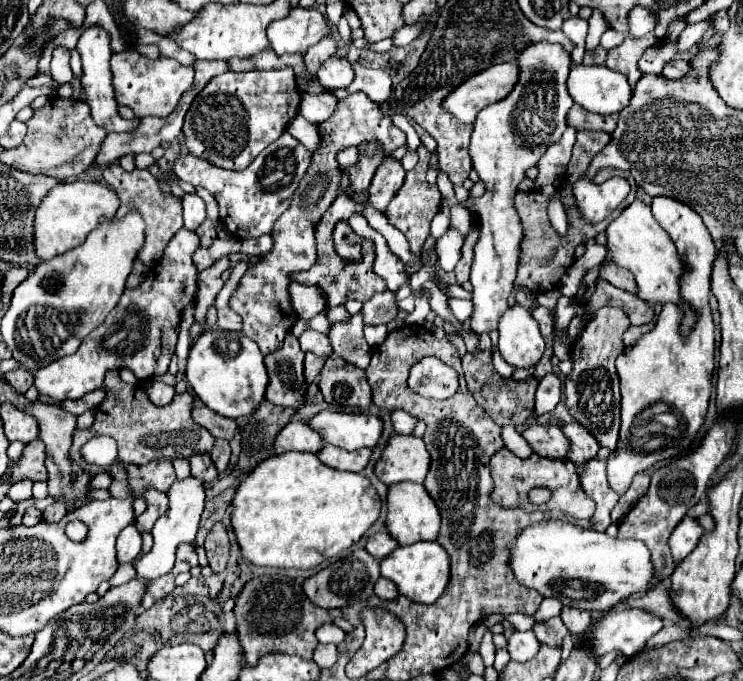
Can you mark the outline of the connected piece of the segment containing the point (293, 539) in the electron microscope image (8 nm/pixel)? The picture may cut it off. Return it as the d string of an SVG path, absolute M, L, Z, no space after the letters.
M284 452L260 462L240 482L238 492L232 500L232 524L242 548L242 556L256 566L306 570L320 566L324 558L328 560L348 552L380 516L380 498L374 500L374 506L362 506L362 496L368 492L370 486L372 484L366 476L330 468L322 464L316 454Z

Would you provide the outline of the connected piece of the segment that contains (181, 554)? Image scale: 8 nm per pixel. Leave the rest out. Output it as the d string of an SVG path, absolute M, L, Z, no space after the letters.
M182 543L178 546L176 551L177 561L186 561L191 567L198 566L197 554L193 554L193 549L190 544Z

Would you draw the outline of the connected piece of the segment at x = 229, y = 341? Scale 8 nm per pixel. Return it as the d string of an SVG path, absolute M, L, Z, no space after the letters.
M210 328L206 330L190 348L188 356L188 368L186 368L186 380L192 386L194 394L216 414L228 416L232 420L248 418L264 400L264 390L268 388L268 372L264 366L264 356L260 354L258 346L242 336L240 332L226 332L220 328Z

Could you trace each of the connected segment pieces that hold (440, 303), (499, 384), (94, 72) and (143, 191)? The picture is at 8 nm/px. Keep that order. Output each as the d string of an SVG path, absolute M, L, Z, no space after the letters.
M428 280L428 282L424 284L424 288L428 288L428 290L430 290L431 309L433 309L444 321L449 321L454 327L462 330L463 323L460 322L449 310L447 297L437 288L437 286L434 286L434 282L432 282L432 280Z
M480 334L480 350L476 354L466 354L462 358L462 366L464 366L464 376L468 382L468 390L474 396L474 400L488 412L488 416L500 424L500 426L520 426L524 424L530 414L532 414L532 400L534 400L534 392L538 386L536 378L526 378L526 380L504 380L492 366L492 358L490 358L490 336L488 334Z
M88 28L82 32L76 48L82 56L82 88L86 94L86 104L90 108L92 120L98 126L102 126L106 132L130 132L132 128L136 128L138 118L130 122L130 120L120 118L120 114L118 114L118 102L114 100L114 90L112 90L112 72L110 72L112 50L110 50L108 32L102 28Z
M112 164L104 170L104 178L108 182L110 188L114 188L114 192L118 194L120 198L120 210L116 212L114 218L124 218L128 212L140 212L140 216L144 218L146 222L146 242L144 242L144 248L138 252L138 260L146 266L146 268L152 268L156 264L156 260L160 260L168 240L184 226L182 222L182 204L176 196L172 194L164 194L158 180L148 172L148 170L132 170L132 172L126 172L122 170L118 164Z

